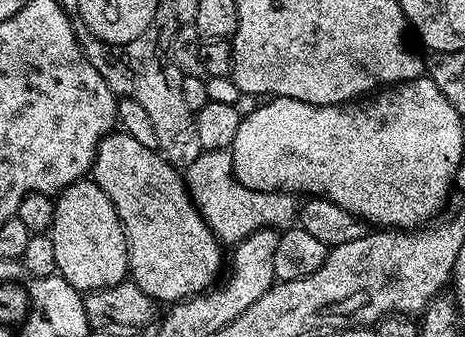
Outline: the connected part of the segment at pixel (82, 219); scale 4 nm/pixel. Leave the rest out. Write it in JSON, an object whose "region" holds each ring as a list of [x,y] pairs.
{"region":[[[94,180],[76,181],[75,184],[58,194],[49,236],[53,239],[53,255],[58,276],[65,278],[80,293],[86,295],[95,292],[96,289],[113,287],[128,280],[127,236],[123,230],[123,224],[119,222],[119,216],[113,203]]]}

